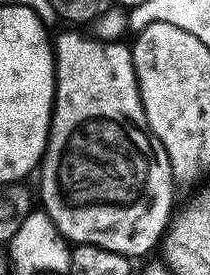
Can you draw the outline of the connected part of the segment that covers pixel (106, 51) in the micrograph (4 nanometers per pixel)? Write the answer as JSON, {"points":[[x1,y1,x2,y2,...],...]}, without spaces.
{"points":[[79,31,71,32,75,33,63,33,53,41,55,104,41,162,42,208,68,242,79,247,96,245,138,259,164,240,173,217,171,204,177,186,171,175,169,155,165,155,165,147,147,125,130,48,122,40,103,41,91,35,82,37]]}

